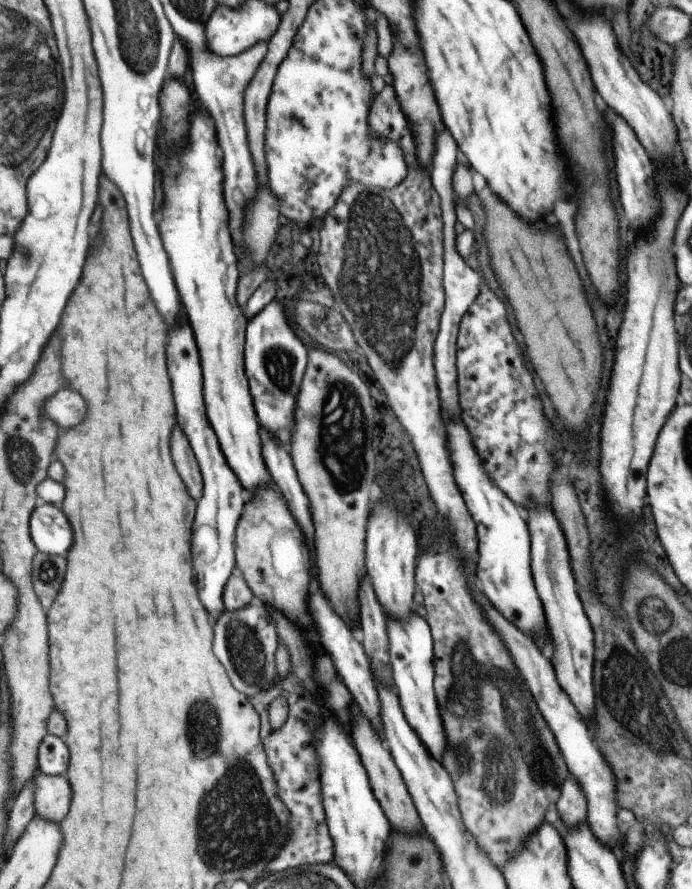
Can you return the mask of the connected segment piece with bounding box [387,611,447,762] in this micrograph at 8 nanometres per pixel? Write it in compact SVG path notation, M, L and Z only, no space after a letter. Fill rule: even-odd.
M415 611L407 621L388 618L388 636L390 636L390 658L393 666L393 679L400 706L405 713L408 724L416 730L420 742L428 748L428 752L442 762L447 752L445 728L442 726L439 702L434 690L435 681L433 636L428 621Z

